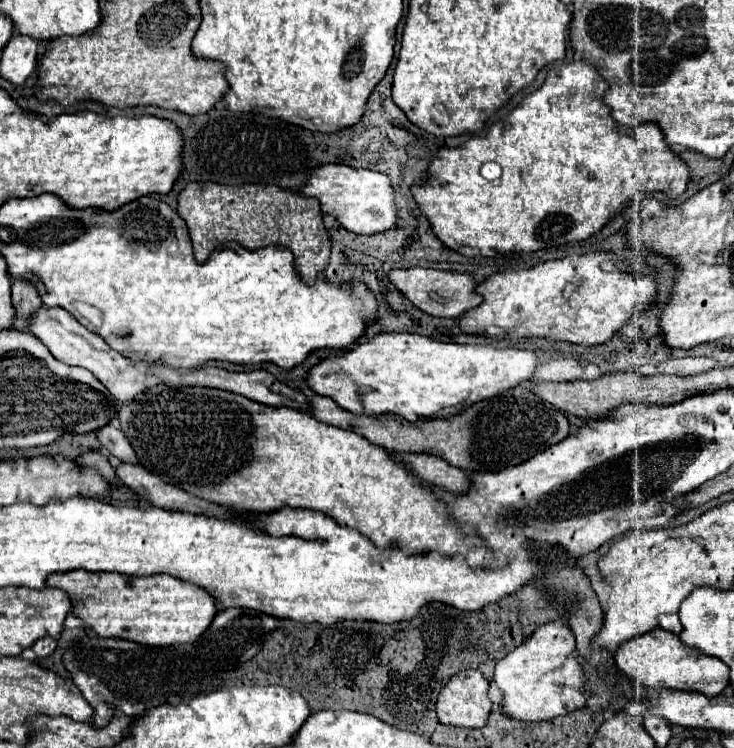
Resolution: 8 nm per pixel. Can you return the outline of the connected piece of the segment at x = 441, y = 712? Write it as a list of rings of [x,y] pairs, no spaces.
[[[476,670],[456,674],[446,688],[442,688],[436,702],[438,720],[446,726],[482,728],[492,712],[488,698],[488,680]]]

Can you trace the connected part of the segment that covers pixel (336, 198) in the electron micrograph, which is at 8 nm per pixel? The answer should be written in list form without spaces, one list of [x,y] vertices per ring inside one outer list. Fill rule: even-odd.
[[[344,164],[318,166],[310,172],[306,184],[298,188],[298,194],[316,198],[320,202],[322,214],[334,216],[340,226],[354,234],[378,234],[394,228],[398,222],[390,178],[366,168],[350,168]]]

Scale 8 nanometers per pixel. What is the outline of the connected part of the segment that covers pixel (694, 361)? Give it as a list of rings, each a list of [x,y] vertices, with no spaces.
[[[682,358],[682,360],[666,360],[656,366],[656,374],[676,374],[676,376],[690,376],[702,374],[716,368],[712,358]]]

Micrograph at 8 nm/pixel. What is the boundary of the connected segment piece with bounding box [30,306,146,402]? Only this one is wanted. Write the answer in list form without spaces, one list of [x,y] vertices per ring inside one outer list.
[[[42,306],[42,308],[38,310],[38,314],[34,314],[34,322],[30,322],[30,332],[32,332],[32,334],[52,352],[52,356],[58,358],[60,362],[90,370],[90,372],[106,386],[106,390],[108,390],[118,402],[130,402],[136,394],[140,394],[142,390],[146,390],[144,374],[140,372],[140,368],[138,368],[138,366],[132,366],[126,356],[122,356],[122,354],[118,354],[116,350],[112,350],[110,346],[106,346],[106,342],[102,342],[102,338],[98,338],[96,334],[86,332],[86,328],[80,326],[80,322],[76,322],[74,316],[70,316],[66,310]]]

